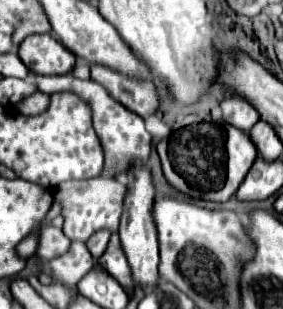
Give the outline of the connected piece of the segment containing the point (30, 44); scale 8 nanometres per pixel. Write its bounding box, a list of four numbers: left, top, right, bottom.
[18,35,76,75]

